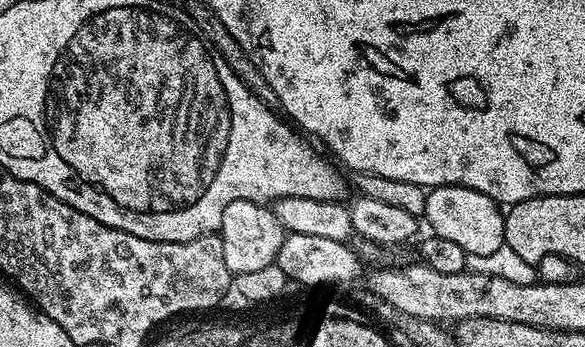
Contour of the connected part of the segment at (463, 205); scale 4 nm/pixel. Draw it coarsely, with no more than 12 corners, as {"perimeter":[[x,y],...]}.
{"perimeter":[[478,189],[428,191],[431,234],[467,255],[504,246],[501,204]]}

